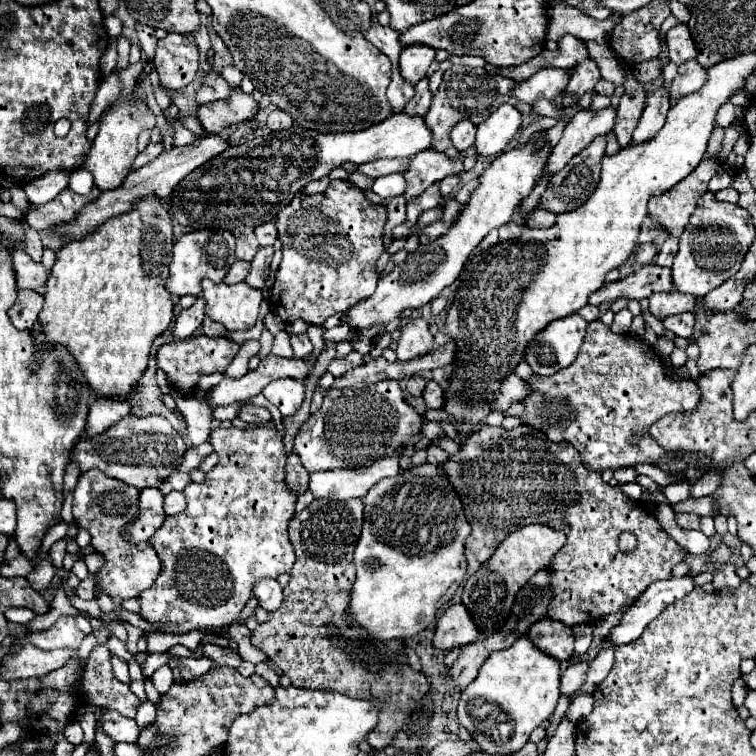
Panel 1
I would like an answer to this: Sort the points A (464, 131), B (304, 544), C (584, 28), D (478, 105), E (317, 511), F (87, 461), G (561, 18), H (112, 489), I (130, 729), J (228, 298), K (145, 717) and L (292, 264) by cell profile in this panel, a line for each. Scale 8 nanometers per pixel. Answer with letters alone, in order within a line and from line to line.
A
B E
C G
D
F
H
I
J
K
L

